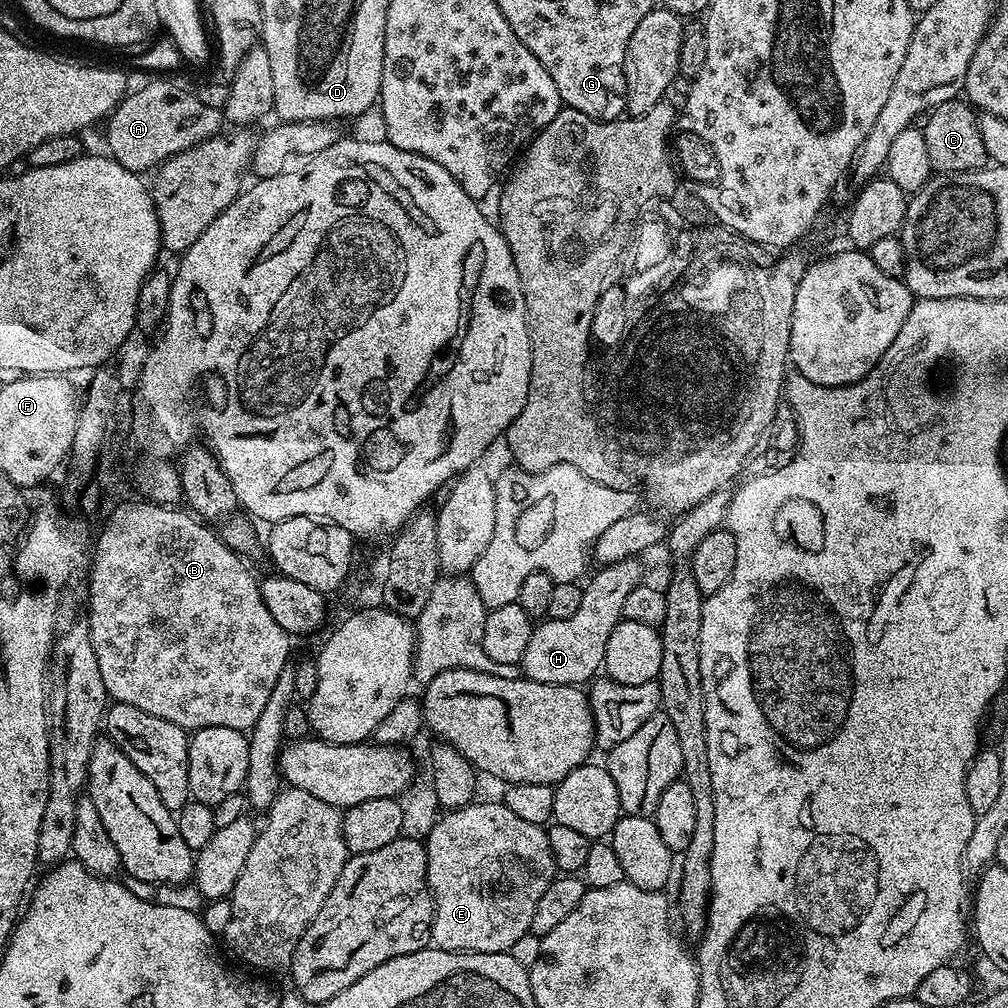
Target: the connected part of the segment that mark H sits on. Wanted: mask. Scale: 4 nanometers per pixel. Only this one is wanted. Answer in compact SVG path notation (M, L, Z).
M633 558L597 567L597 572L591 573L592 581L583 585L578 614L570 614L570 618L561 620L544 618L533 627L522 661L523 675L527 679L584 686L603 669L606 642L610 642L614 626L622 619L622 602L626 602L626 594L642 580L638 563Z

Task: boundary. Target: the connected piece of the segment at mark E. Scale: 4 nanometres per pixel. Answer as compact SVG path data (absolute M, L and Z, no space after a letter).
M473 802L464 808L445 811L426 837L426 849L428 852L428 889L432 892L433 907L430 940L435 947L447 952L508 952L518 938L522 938L523 935L530 932L534 906L538 906L538 898L542 898L542 894L546 894L546 890L558 876L547 831L539 824L525 822L522 818L516 817L502 802L496 802L496 804Z

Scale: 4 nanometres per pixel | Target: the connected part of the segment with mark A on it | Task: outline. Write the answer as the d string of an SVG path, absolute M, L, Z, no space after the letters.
M152 78L149 84L144 84L140 89L135 92L135 90L129 91L127 95L125 95L124 99L120 101L120 105L116 107L114 111L112 111L112 115L107 117L106 125L108 124L108 129L105 130L104 136L108 139L108 148L106 148L107 155L111 156L112 159L116 160L122 166L126 166L126 170L130 170L131 172L137 174L144 174L144 171L147 168L150 170L155 169L157 166L164 163L169 157L178 155L178 153L182 151L188 151L192 147L198 146L200 143L206 142L207 139L214 139L217 136L221 135L222 129L220 127L225 127L226 121L224 119L223 111L219 108L215 108L214 106L206 106L203 102L198 102L198 98L196 97L195 91L183 88L180 84L175 84L172 81L172 78Z

